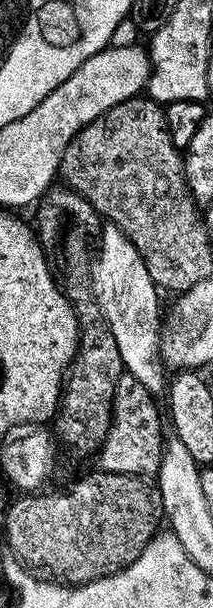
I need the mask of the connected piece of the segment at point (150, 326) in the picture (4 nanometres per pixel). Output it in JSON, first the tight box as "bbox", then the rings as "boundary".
{"bbox":[93,224,167,396],"boundary":[[[109,224],[100,231],[93,260],[93,287],[99,308],[103,308],[107,324],[111,324],[111,333],[115,335],[115,345],[119,348],[119,356],[123,356],[126,371],[135,376],[147,392],[155,396],[164,395],[167,374],[161,360],[163,309],[157,303],[159,287],[151,280],[147,264],[143,264],[143,256],[139,256],[135,244],[127,240],[118,226]]]}

